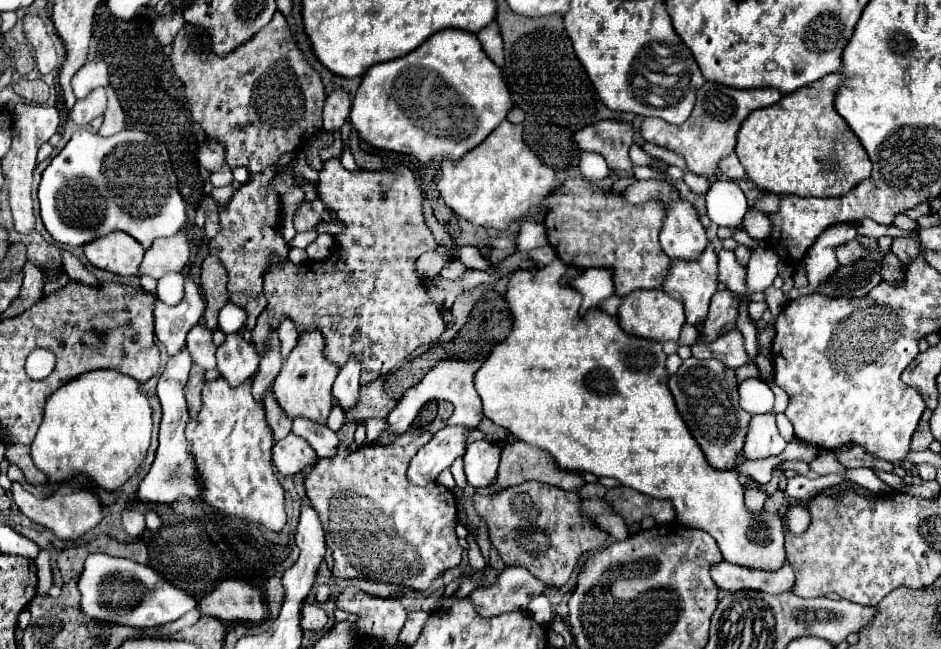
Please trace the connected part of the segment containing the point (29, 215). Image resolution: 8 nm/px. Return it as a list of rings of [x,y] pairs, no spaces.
[[[21,102],[13,110],[13,146],[9,154],[1,160],[3,174],[9,178],[9,200],[11,212],[15,218],[15,230],[21,234],[35,232],[35,216],[33,216],[33,200],[31,200],[31,176],[37,166],[37,150],[43,142],[47,142],[61,124],[61,112],[53,106],[31,106],[29,102]]]

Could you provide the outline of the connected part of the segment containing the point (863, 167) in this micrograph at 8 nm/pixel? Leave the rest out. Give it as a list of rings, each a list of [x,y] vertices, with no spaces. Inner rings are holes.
[[[827,74],[811,86],[803,86],[781,102],[759,108],[745,118],[739,134],[735,154],[747,170],[747,176],[763,190],[775,194],[801,196],[843,196],[857,182],[869,178],[871,160],[851,132],[847,122],[835,110],[835,94],[843,86],[843,74]],[[823,160],[839,162],[837,170],[825,170]]]

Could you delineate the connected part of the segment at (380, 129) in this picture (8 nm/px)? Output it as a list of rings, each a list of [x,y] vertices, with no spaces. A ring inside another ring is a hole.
[[[443,30],[427,38],[419,50],[405,54],[403,58],[371,66],[371,70],[367,70],[361,78],[349,120],[357,128],[359,136],[375,148],[401,152],[419,158],[419,162],[441,162],[447,158],[459,160],[479,146],[505,120],[511,106],[513,100],[501,70],[485,56],[477,36],[463,30]],[[407,112],[419,112],[419,126]],[[429,120],[443,120],[443,136],[433,134],[435,124]]]

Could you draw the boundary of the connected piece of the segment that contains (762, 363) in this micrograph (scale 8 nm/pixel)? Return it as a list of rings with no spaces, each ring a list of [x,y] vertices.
[[[758,355],[756,357],[756,366],[759,370],[759,377],[766,382],[770,382],[773,372],[772,359],[763,355]]]

